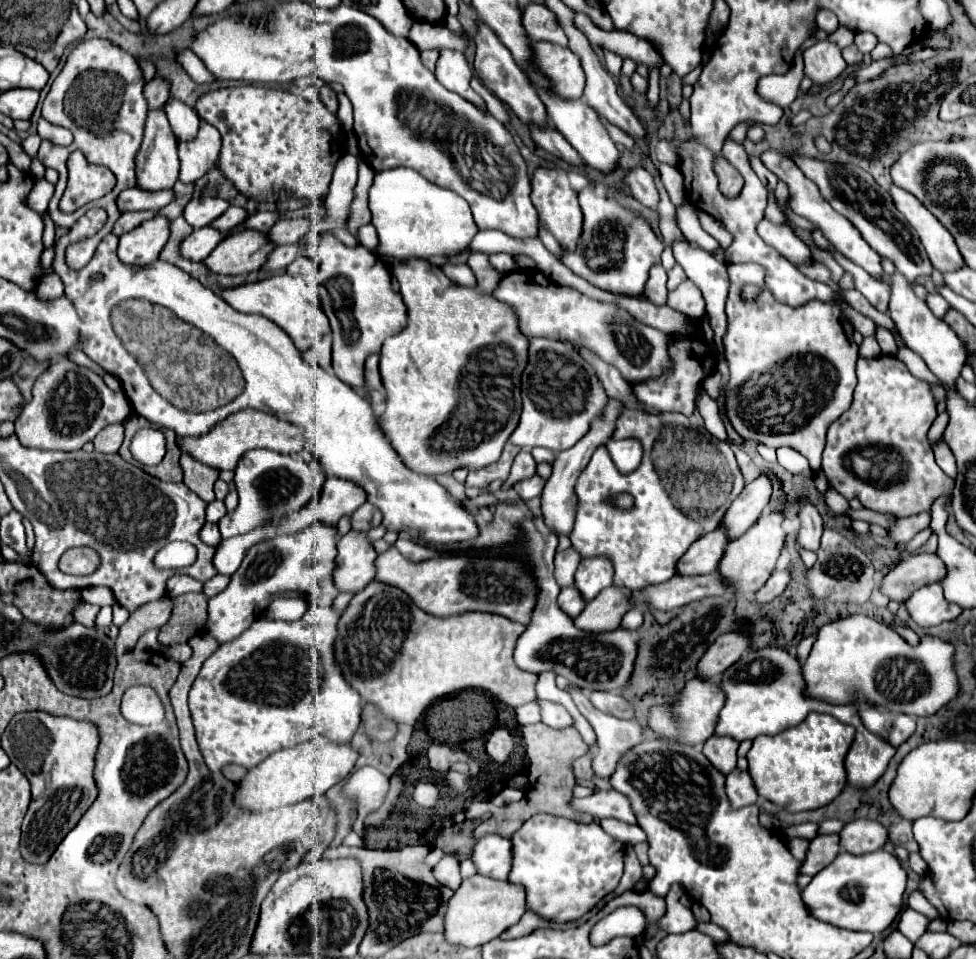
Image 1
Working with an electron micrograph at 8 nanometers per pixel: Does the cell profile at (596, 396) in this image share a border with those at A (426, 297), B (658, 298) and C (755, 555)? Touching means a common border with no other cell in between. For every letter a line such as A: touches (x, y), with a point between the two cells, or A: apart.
A: touches (520, 389)
B: apart
C: apart

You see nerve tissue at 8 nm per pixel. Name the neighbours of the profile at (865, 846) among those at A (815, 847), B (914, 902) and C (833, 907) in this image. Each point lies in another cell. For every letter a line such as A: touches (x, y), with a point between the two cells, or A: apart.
A: touches (838, 842)
B: apart
C: touches (862, 853)

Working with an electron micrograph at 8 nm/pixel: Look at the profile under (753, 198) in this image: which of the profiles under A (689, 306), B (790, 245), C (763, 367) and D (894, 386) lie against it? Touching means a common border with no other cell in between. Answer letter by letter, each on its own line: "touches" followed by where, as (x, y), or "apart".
A: apart
B: touches (773, 247)
C: touches (786, 303)
D: apart

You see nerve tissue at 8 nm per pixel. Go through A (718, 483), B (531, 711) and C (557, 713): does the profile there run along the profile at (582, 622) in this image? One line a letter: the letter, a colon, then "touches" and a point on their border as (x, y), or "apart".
A: touches (621, 587)
B: apart
C: apart

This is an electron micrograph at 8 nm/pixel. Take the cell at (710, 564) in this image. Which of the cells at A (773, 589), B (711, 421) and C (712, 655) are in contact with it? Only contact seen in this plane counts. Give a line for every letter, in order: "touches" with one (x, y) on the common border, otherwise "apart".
A: apart
B: apart
C: apart

